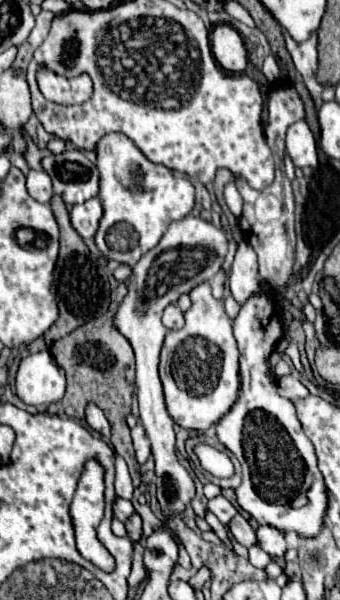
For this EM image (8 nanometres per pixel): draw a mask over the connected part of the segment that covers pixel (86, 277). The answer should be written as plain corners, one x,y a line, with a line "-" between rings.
52,196
52,212
56,216
56,222
60,226
60,256
56,262
56,282
54,282
54,294
60,302
60,318
46,330
44,340
46,344
52,344
58,338
64,338
84,322
98,318
108,312
110,304
110,284
106,274
102,274
102,268
98,260
90,254
84,240
78,236
78,232
70,224
70,216
66,210
66,204
60,196

